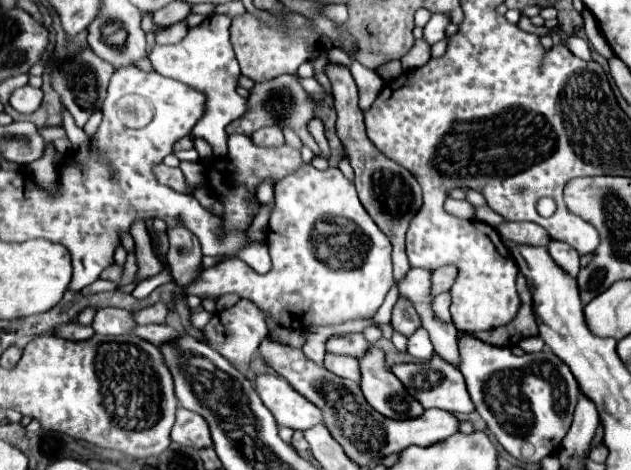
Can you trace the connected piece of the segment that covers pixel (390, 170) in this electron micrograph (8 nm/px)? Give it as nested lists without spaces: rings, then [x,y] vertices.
[[[329,61],[325,73],[331,81],[335,109],[337,109],[337,135],[349,153],[351,167],[355,169],[355,187],[357,187],[361,205],[371,215],[375,225],[389,237],[389,241],[393,245],[393,253],[391,253],[393,271],[395,271],[395,279],[399,281],[399,277],[403,277],[403,273],[407,273],[407,269],[409,269],[407,255],[405,255],[405,231],[407,231],[409,219],[413,217],[413,213],[419,211],[419,205],[421,205],[419,183],[407,169],[403,169],[395,161],[387,159],[369,141],[369,137],[365,133],[365,125],[363,125],[363,113],[357,107],[357,101],[359,101],[357,85],[355,85],[349,69],[345,65]]]

